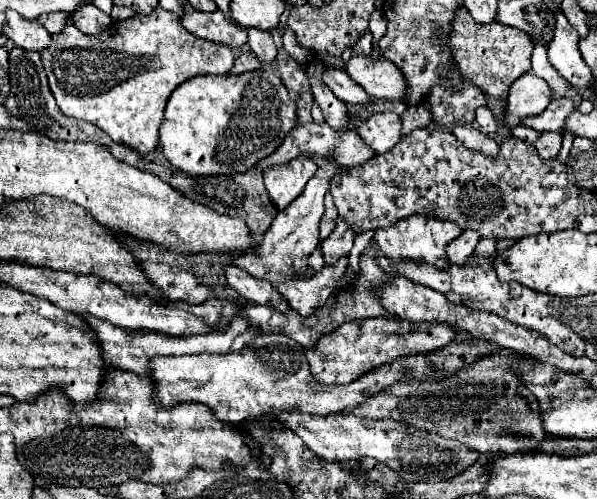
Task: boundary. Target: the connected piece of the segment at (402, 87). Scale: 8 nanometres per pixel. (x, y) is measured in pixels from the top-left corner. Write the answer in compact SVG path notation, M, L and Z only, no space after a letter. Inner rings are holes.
M353 56L345 64L345 70L359 86L363 86L363 90L371 98L387 102L407 102L405 74L391 60L385 60L383 56Z

